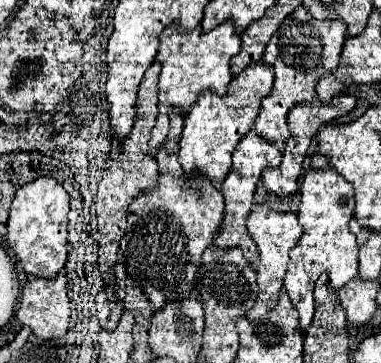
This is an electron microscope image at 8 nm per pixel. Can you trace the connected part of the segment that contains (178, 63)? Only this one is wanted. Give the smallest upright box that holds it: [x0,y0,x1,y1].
[149,20,241,156]

